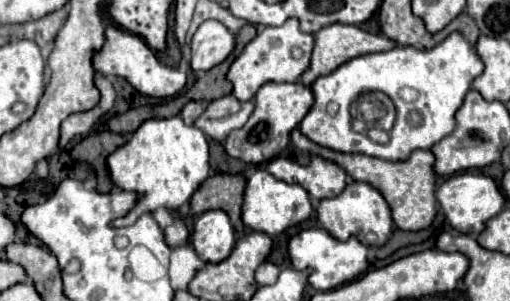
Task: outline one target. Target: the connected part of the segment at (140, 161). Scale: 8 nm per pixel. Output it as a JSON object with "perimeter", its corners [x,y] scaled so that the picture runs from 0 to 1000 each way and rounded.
{"perimeter":[[[355,385],[327,399],[300,392],[280,405],[261,439],[257,465],[210,525],[210,545],[225,618],[280,645],[245,724],[222,738],[222,751],[253,751],[273,724],[273,711],[304,704],[312,684],[343,698],[378,651],[410,585],[410,472],[390,425],[359,412]]]}

